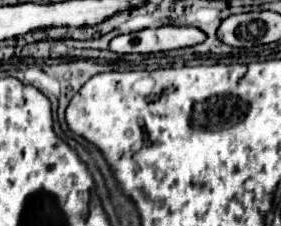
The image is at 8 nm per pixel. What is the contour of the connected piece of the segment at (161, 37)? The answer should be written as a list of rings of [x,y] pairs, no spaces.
[[[161,26],[161,28],[147,28],[139,30],[137,34],[123,34],[111,40],[109,50],[117,54],[149,54],[149,52],[163,52],[173,48],[197,46],[207,38],[203,30],[197,28],[177,28],[177,26]]]

